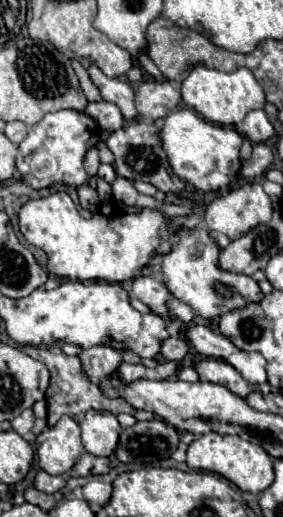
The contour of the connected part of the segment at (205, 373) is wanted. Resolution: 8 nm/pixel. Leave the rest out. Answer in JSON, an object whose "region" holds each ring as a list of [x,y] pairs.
{"region":[[[208,358],[208,360],[202,360],[198,362],[196,366],[196,372],[200,374],[200,380],[204,382],[212,382],[212,384],[222,384],[226,386],[230,392],[234,392],[236,396],[248,396],[254,386],[250,382],[246,382],[240,372],[236,372],[234,366],[230,366],[228,362],[224,360],[216,360],[216,358]]]}

